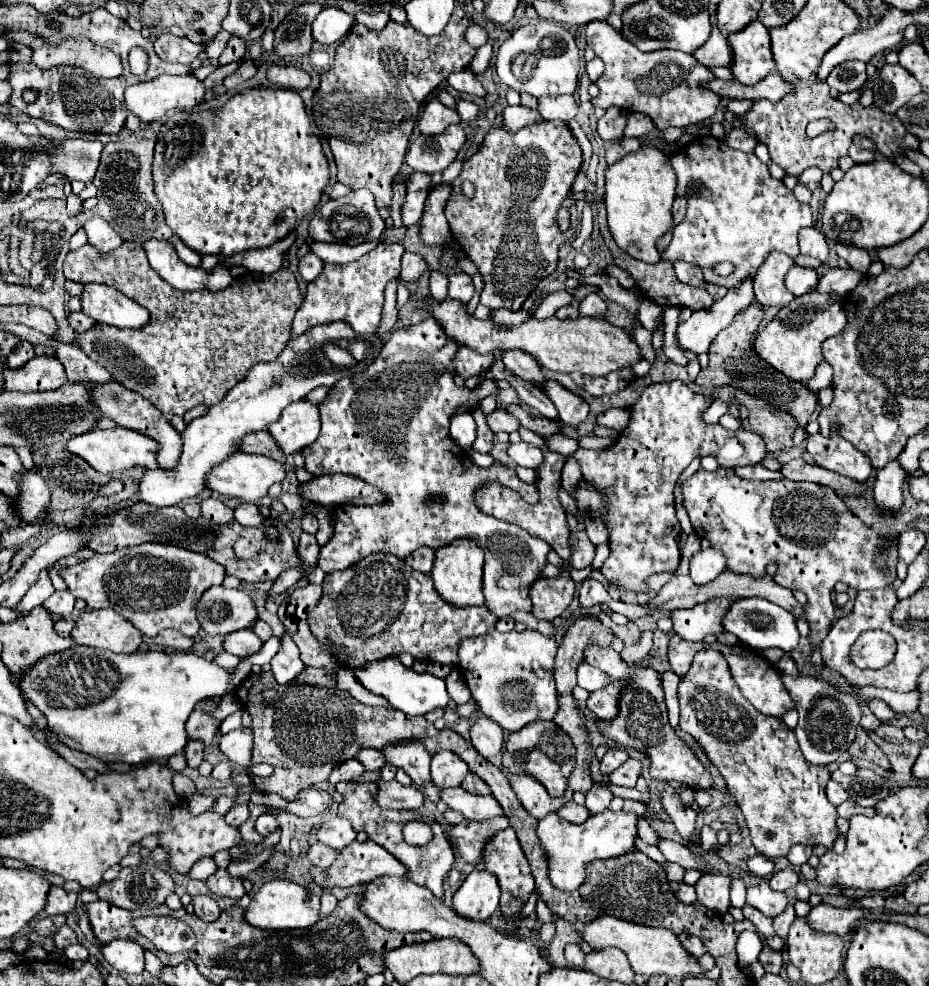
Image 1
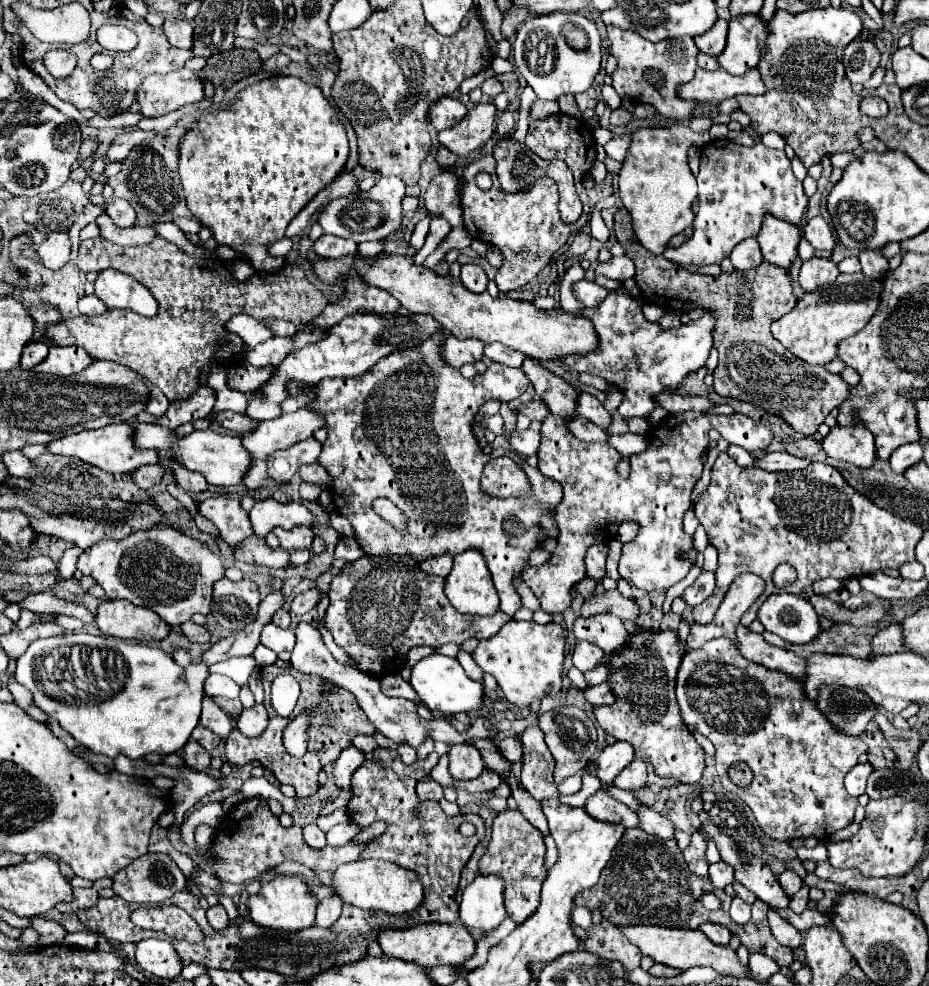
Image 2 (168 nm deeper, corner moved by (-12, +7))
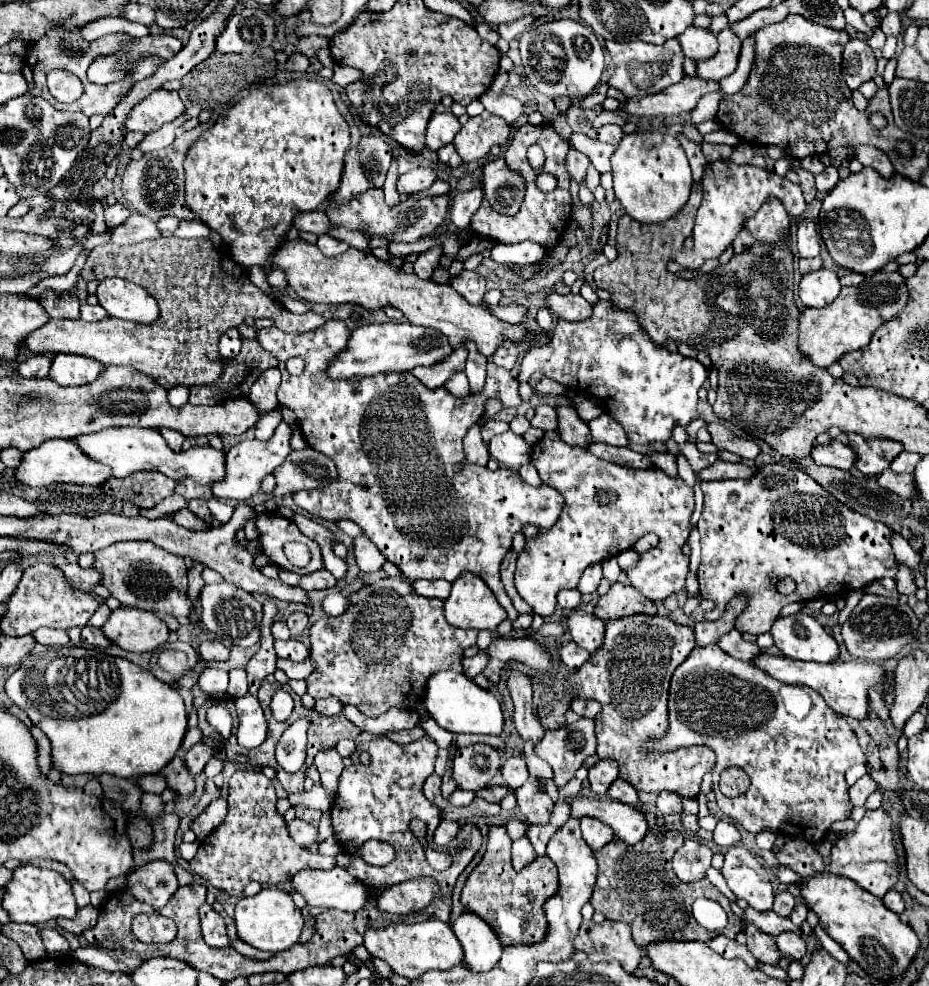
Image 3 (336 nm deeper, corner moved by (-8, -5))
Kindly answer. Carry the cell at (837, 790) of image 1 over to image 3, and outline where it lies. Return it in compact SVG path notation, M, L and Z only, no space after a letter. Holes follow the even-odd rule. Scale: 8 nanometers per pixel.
M863 775L855 785L849 787L849 795L851 795L851 803L853 805L863 805L867 795L873 793L877 789L877 783L873 781L871 775Z

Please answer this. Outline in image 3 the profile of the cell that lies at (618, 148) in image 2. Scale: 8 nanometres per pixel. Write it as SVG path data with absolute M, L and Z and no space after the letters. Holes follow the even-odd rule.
M573 133L571 135L571 145L575 149L579 149L581 153L585 153L591 163L597 167L599 173L605 173L605 171L611 171L611 155L615 151L613 145L607 145L607 143L601 143L601 141L593 141L589 139L585 133Z

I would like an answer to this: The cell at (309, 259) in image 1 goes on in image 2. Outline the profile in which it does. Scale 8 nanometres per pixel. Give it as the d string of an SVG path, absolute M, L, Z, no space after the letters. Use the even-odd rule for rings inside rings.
M323 233L323 235L315 241L313 249L315 249L317 255L323 257L323 259L337 259L337 257L355 253L355 251L357 251L357 245L355 245L355 241L347 241L347 239L343 239L343 237L335 237L335 235Z

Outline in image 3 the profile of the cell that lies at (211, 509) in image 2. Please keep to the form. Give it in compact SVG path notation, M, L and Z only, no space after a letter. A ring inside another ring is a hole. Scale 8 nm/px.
M183 509L183 511L177 511L173 515L173 521L185 529L191 529L191 531L207 531L211 529L211 525L199 517L195 517L195 513L191 513L189 509Z

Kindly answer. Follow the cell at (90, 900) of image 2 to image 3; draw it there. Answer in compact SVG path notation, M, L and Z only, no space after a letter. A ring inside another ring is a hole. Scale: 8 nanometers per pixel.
M87 905L87 907L83 907L83 909L79 909L73 919L57 919L57 925L59 925L61 929L69 931L69 933L79 935L83 929L93 927L95 921L97 921L97 917L99 917L99 909L93 907L93 905Z

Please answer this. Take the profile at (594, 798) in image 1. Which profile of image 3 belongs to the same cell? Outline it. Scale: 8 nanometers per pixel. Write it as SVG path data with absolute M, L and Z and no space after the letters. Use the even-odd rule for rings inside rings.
M587 815L581 817L581 831L587 845L591 845L595 851L605 847L609 841L613 841L613 829L595 817L587 817Z

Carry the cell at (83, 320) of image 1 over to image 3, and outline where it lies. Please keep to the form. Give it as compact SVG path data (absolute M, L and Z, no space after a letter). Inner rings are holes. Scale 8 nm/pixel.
M81 305L81 319L83 321L101 321L107 317L107 311L101 305Z

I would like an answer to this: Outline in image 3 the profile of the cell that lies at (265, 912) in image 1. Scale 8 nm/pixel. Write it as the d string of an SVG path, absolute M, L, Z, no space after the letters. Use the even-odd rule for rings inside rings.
M265 887L253 897L243 897L235 905L235 923L237 923L237 935L239 939L247 941L249 945L261 949L261 951L287 951L299 941L299 935L305 927L301 911L295 907L291 895L277 887Z

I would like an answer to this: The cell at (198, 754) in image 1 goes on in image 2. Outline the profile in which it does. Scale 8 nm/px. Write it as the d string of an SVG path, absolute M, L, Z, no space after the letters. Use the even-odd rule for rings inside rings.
M193 739L187 741L187 745L181 749L179 755L183 757L185 765L191 767L191 769L195 769L195 771L205 771L205 769L209 769L211 755L209 755L197 741L193 741Z

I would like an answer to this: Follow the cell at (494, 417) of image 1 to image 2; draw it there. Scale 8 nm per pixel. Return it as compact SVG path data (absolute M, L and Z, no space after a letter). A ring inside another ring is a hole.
M537 399L537 401L529 401L527 405L519 407L519 413L527 415L529 419L543 421L543 419L549 415L549 409L547 409L547 405L543 405L543 401L541 401L541 399Z

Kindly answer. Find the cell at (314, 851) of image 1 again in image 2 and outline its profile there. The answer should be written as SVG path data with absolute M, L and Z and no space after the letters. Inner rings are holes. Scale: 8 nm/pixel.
M309 823L303 827L303 839L313 847L313 849L323 849L327 845L325 841L325 833L315 825L315 823Z

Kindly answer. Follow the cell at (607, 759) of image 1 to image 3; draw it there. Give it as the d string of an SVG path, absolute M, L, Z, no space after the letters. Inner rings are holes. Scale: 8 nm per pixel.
M599 759L591 769L589 769L589 783L591 789L599 795L605 797L607 789L611 787L611 783L619 777L619 769L617 763L611 759Z

